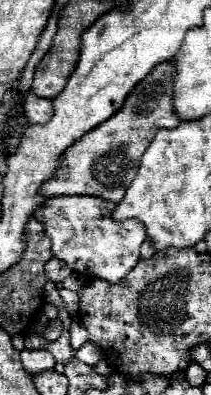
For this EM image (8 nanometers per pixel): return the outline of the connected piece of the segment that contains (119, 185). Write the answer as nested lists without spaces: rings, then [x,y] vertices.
[[[168,59],[166,63],[158,63],[144,79],[138,83],[126,97],[124,105],[104,123],[88,131],[82,139],[68,147],[68,151],[58,159],[58,167],[54,175],[50,175],[40,193],[44,197],[56,195],[96,195],[114,203],[120,203],[126,189],[136,177],[138,163],[146,147],[154,139],[154,131],[158,129],[174,129],[182,123],[180,115],[174,109],[174,79],[176,69],[174,61]]]

